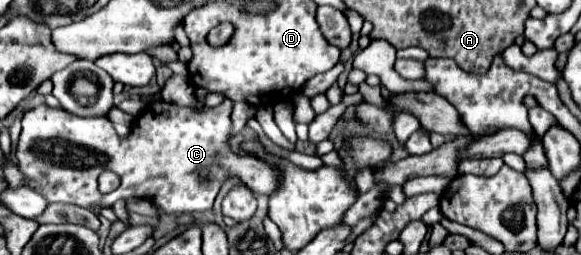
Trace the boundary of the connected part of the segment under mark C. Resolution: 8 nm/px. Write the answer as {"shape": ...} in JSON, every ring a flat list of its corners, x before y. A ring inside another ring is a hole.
{"shape":[[230,99,222,101,222,103,220,103,218,107,214,107,214,109,204,107,204,111,192,111,192,109,188,109,188,107,178,107,178,105,174,105,174,103,154,101,154,103,150,103,150,107,141,113,138,119,134,121,134,125,132,125,132,135,126,137,126,139,120,139,112,123,106,117,89,117,89,119,86,117,76,117,76,115,70,115,70,113,66,113,66,111,52,109,52,107,48,107,48,105,40,105,40,107,28,111,28,113,24,113,24,117,22,117,22,133,20,133,20,141,18,141,18,149,16,149,16,157,18,157,18,163,20,163,18,167,20,167,20,171,26,175,28,187,40,191,50,203,54,203,54,201,74,203,74,205,78,205,78,207,88,207,88,205,92,205,92,203,104,203,106,207,112,207,112,205,114,205,116,201,120,201,120,199,138,197,138,199,148,199,148,201,152,201,152,203,160,209,160,217,162,217,162,215,180,215,180,213,196,213,196,211,208,211,208,209,212,209,214,199,216,199,216,195,218,195,222,183,226,183,226,181,232,179,232,177,240,179,246,187,250,187,250,189,252,189,254,193,258,193,258,195,272,195,272,193,278,189,278,185,280,185,280,173,278,173,272,165,268,165,268,163,264,163,264,161,260,161,260,159,242,157,242,155,236,155,236,153,230,149,230,145,228,145,228,137,230,137,230,131,232,131,232,119,230,119,230,115,232,115,232,101,230,101],[106,169,114,171,114,173,122,179,122,185,120,185,114,193,110,193,110,195,102,195,102,193,98,191,98,177,100,177,100,173,106,171]]}

